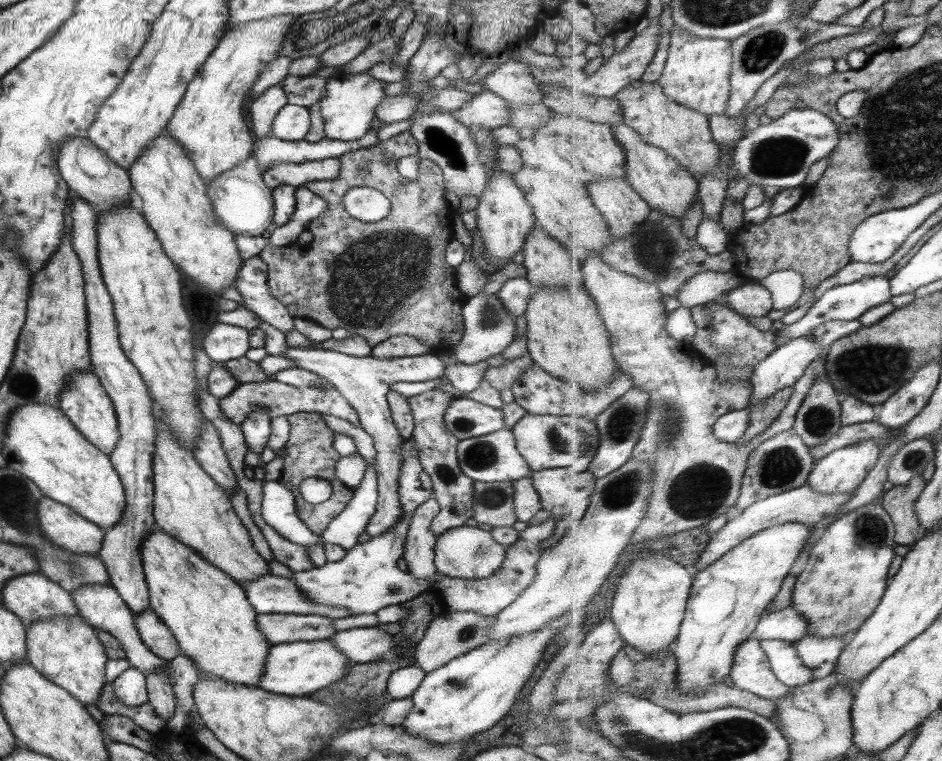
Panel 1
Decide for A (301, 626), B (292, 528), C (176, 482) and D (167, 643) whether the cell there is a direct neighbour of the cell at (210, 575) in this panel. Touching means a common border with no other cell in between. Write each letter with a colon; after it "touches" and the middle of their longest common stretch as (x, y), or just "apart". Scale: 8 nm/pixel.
A: touches (260, 631)
B: apart
C: touches (198, 555)
D: touches (166, 627)

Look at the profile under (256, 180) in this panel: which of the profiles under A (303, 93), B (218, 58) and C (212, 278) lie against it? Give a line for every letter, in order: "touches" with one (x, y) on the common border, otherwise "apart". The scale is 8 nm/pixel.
A: apart
B: touches (231, 168)
C: touches (215, 213)

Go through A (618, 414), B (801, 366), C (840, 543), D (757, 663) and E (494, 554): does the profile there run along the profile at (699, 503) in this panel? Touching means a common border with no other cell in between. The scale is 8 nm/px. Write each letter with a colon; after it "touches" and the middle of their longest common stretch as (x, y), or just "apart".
A: touches (645, 417)
B: touches (806, 369)
C: apart
D: apart
E: apart

